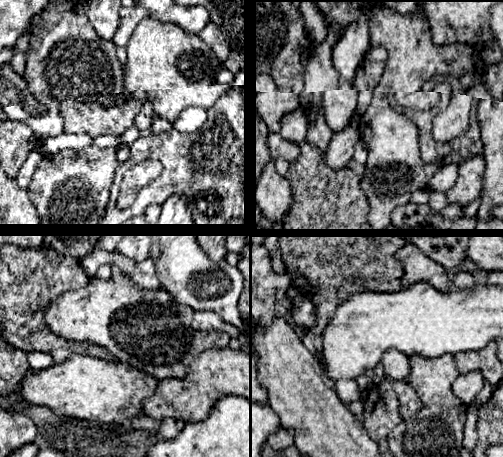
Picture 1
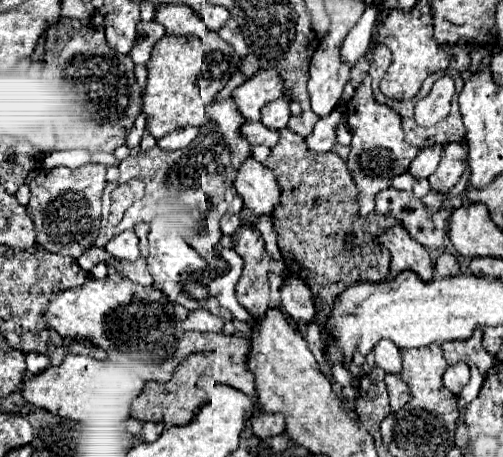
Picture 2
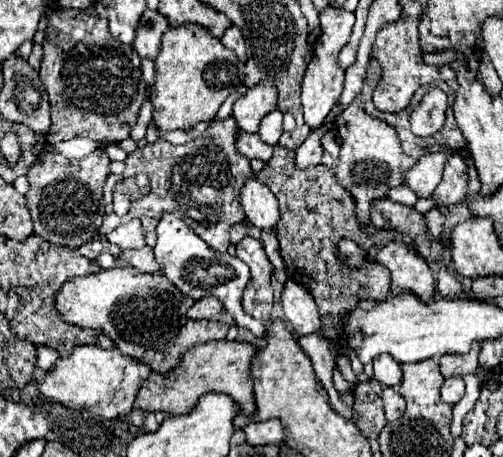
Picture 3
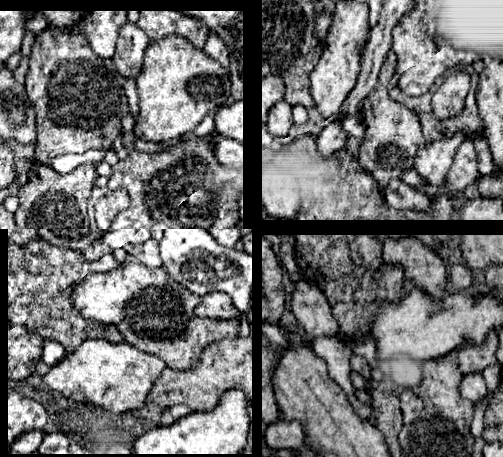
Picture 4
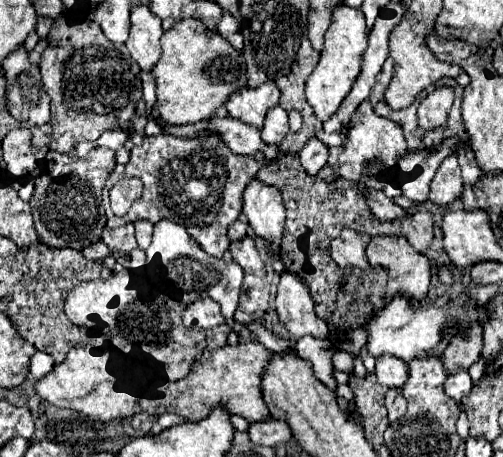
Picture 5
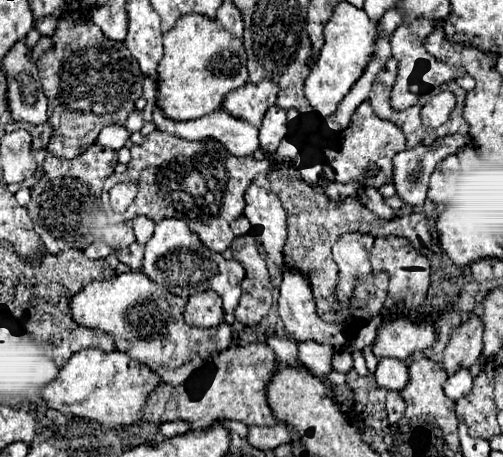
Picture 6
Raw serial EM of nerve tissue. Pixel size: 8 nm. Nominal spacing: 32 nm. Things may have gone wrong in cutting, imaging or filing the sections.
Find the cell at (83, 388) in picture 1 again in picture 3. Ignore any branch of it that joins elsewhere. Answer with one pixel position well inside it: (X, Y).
(106, 382)

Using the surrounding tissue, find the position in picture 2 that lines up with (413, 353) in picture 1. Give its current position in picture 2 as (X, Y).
(402, 343)

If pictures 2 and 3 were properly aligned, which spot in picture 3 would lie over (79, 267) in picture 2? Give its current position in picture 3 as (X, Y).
(80, 256)

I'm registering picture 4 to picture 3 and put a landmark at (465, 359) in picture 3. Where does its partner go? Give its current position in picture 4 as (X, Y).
(482, 354)

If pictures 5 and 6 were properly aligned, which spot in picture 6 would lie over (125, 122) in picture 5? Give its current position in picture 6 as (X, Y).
(123, 121)

